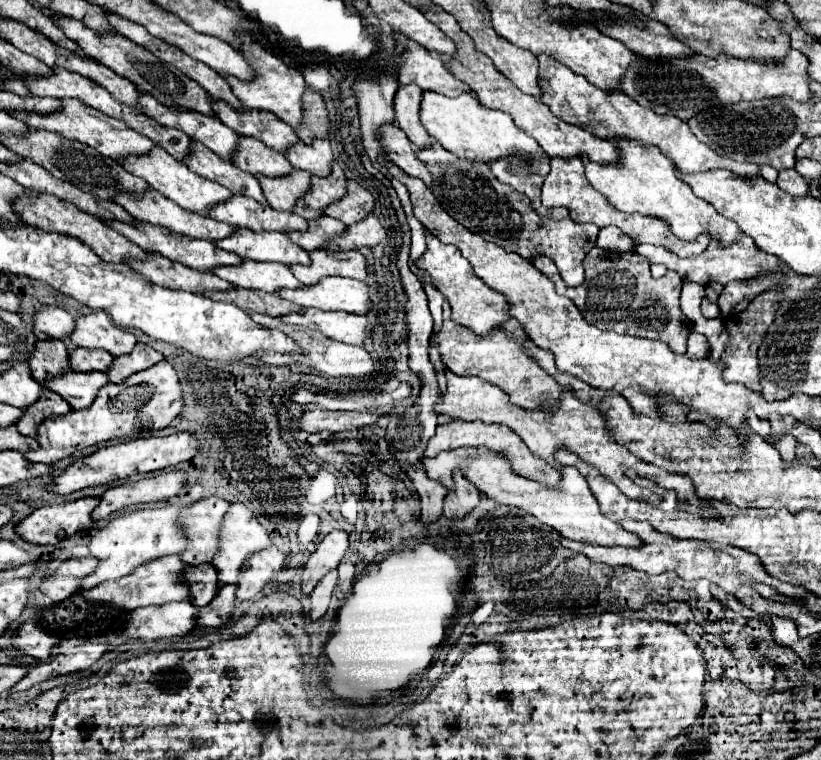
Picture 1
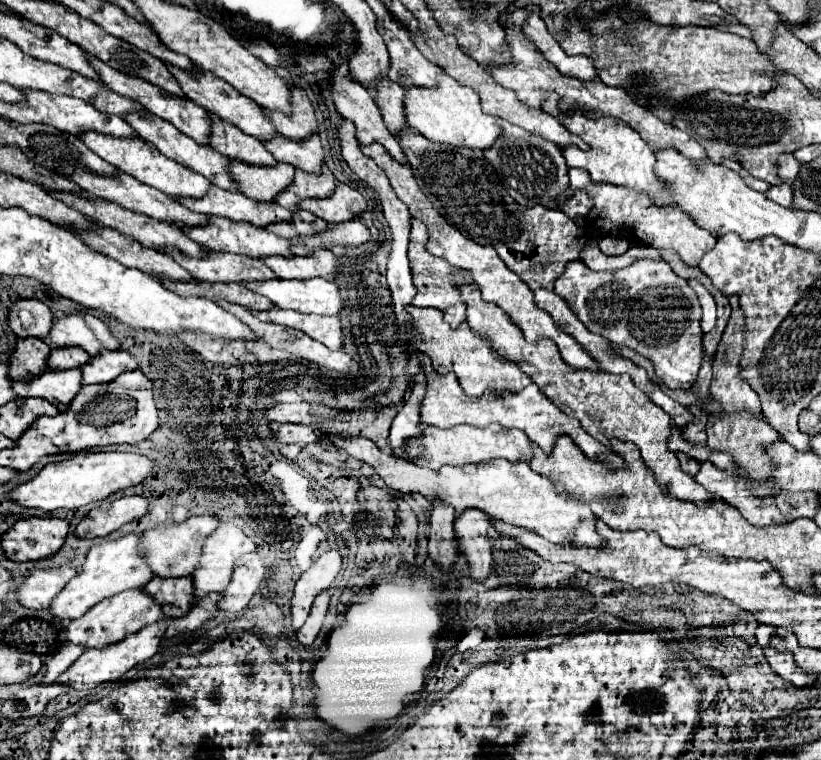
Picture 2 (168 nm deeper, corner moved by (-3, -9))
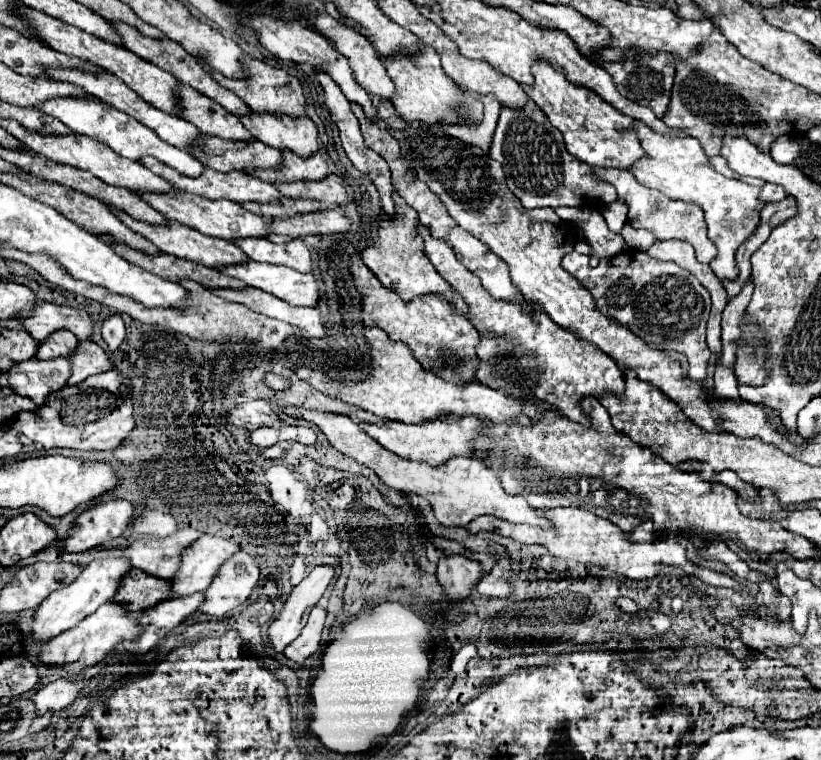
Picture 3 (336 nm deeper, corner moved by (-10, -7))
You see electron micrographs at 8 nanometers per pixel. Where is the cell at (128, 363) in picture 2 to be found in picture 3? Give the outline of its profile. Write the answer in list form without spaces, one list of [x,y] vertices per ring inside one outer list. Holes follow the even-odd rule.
[[[80,342],[70,362],[72,362],[72,376],[68,384],[80,384],[88,376],[114,370],[114,360],[110,352],[100,348],[96,342]]]

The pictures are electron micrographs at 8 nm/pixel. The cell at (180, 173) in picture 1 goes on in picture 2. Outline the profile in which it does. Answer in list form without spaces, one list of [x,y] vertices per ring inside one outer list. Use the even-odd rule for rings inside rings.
[[[83,132],[83,142],[103,160],[107,160],[109,164],[115,164],[115,168],[165,192],[171,198],[179,198],[179,196],[201,198],[207,194],[211,186],[203,176],[199,176],[197,172],[191,172],[191,168],[183,168],[183,164],[175,164],[173,160],[167,160],[167,156],[163,156],[157,148],[151,148],[151,144],[143,142],[139,134],[131,136],[131,140],[115,140],[115,136],[99,136],[99,132]]]

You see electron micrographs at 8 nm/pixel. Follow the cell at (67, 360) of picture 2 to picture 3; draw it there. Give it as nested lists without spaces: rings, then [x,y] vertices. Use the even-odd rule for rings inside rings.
[[[58,330],[58,334],[52,334],[46,338],[46,342],[40,344],[36,358],[40,360],[54,360],[54,358],[70,358],[78,348],[78,338],[70,334],[68,330]]]

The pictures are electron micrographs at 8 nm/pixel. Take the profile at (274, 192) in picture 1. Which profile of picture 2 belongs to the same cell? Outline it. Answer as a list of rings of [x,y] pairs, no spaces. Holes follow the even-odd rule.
[[[229,160],[229,164],[231,178],[239,184],[239,190],[261,202],[273,202],[291,184],[295,172],[289,164],[277,164],[275,168],[247,168],[247,164],[235,164],[235,160]]]

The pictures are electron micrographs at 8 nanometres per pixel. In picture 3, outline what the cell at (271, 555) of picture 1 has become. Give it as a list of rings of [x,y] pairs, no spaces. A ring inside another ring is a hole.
[[[238,552],[222,566],[214,584],[204,592],[206,600],[200,606],[200,612],[212,614],[216,618],[224,618],[226,612],[234,612],[242,606],[254,586],[260,580],[260,566],[258,560],[246,552]]]

